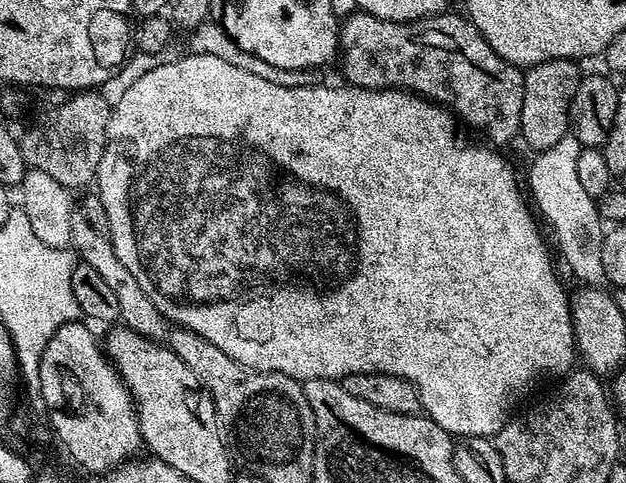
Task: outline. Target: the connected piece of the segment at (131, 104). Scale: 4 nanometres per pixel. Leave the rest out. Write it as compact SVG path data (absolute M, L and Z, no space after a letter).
M189 52L189 53L188 53L188 54L187 54L187 55L185 55L185 56L184 56L184 57L183 57L183 58L181 58L181 60L180 60L180 61L178 61L178 62L176 62L176 63L166 63L166 65L165 65L165 66L164 66L164 67L159 67L159 68L155 68L155 69L154 69L154 71L149 71L149 72L147 72L147 74L146 74L146 75L143 75L143 76L142 76L142 79L138 79L138 81L137 81L137 82L136 82L136 83L134 83L134 85L133 85L133 86L132 86L132 87L130 87L130 91L128 91L128 92L126 92L126 95L125 95L125 96L123 96L123 98L122 98L122 100L121 100L121 101L120 101L120 102L118 102L118 105L117 105L117 106L116 106L116 108L113 108L113 111L112 111L112 114L111 114L111 115L110 115L110 119L109 119L109 120L108 120L108 141L107 141L107 143L105 143L105 144L104 144L104 154L103 154L103 155L102 155L102 159L101 159L101 160L100 160L100 162L99 162L99 163L98 163L98 171L97 171L97 172L96 172L96 180L95 180L95 182L94 182L94 189L97 189L97 191L98 191L98 192L100 192L100 201L98 201L98 205L99 205L99 208L101 208L101 209L103 209L103 210L104 210L104 214L105 214L105 215L106 215L106 219L107 219L107 220L108 220L108 228L107 228L107 230L106 230L106 232L107 232L107 235L108 235L108 237L109 237L109 239L111 239L111 240L112 240L112 246L113 246L113 247L114 247L114 255L118 255L118 256L119 256L119 257L120 257L120 261L121 261L121 262L122 262L122 263L123 263L123 265L124 265L124 266L126 266L126 268L128 268L128 269L129 269L129 270L130 270L130 275L134 275L134 279L138 279L138 283L139 283L139 285L141 285L141 286L142 286L142 288L144 288L144 290L145 290L145 291L146 291L146 295L147 295L147 296L148 296L148 298L149 298L149 299L150 299L150 303L154 303L154 307L158 307L158 311L159 311L159 312L160 312L160 313L161 313L161 315L162 315L162 316L164 316L164 320L165 320L165 321L167 321L167 322L169 322L169 323L171 323L171 324L172 324L172 325L173 325L173 326L176 326L176 327L178 327L178 326L179 326L179 328L182 328L182 329L189 329L189 330L190 330L190 331L194 331L194 332L196 332L196 333L197 333L197 334L198 334L198 335L202 335L202 339L209 339L209 341L210 341L210 343L214 343L214 347L218 347L218 348L219 348L219 349L221 349L221 350L222 350L222 351L226 351L226 352L227 352L227 353L229 353L229 355L230 355L230 359L234 359L234 360L235 360L235 361L238 361L238 362L240 362L240 364L241 364L241 365L243 365L243 366L244 366L244 368L246 368L246 369L256 369L256 370L257 370L257 371L259 371L259 372L260 372L260 373L275 373L275 372L277 372L277 371L278 371L278 372L280 372L280 373L281 373L281 374L282 374L282 375L290 375L290 376L291 376L291 377L294 377L294 378L297 378L297 379L307 379L307 378L309 378L309 377L331 377L331 378L333 378L333 379L339 379L339 378L341 378L341 377L345 377L345 376L346 376L346 375L350 375L350 374L351 374L351 373L352 373L352 372L353 372L353 371L383 371L383 372L384 372L384 373L385 373L385 374L386 374L386 375L398 375L398 376L399 376L399 377L401 377L401 378L402 378L402 379L406 379L406 380L407 380L407 381L409 381L409 383L410 383L410 384L412 384L412 386L413 386L413 387L415 387L415 388L416 388L416 390L417 390L417 391L418 391L418 395L419 395L419 396L420 396L420 408L421 408L421 410L423 410L423 412L424 412L424 413L425 413L425 414L427 414L427 416L429 416L429 417L431 417L431 418L432 418L432 421L433 421L433 422L434 422L434 423L438 423L438 424L439 424L439 425L441 425L441 426L442 426L442 428L443 428L443 429L444 429L444 430L446 430L446 432L448 432L448 433L450 433L450 434L453 434L453 435L495 435L495 434L496 434L496 433L497 433L497 431L499 431L499 430L500 430L500 428L501 428L501 427L503 427L503 425L504 425L504 424L506 424L506 423L507 423L507 422L508 422L508 421L509 421L509 420L510 420L510 418L511 418L511 417L512 417L512 416L513 416L513 413L514 413L514 410L512 410L512 408L514 408L514 407L515 407L515 405L516 405L516 404L518 404L518 403L519 403L519 401L520 401L520 400L522 400L522 399L523 399L523 397L524 397L524 392L526 392L526 391L527 391L527 389L528 389L528 388L530 388L530 387L531 387L531 385L532 385L532 384L534 384L534 383L535 383L535 381L540 381L540 380L542 380L542 379L543 379L543 377L556 377L556 378L555 378L555 379L560 379L560 378L563 378L563 377L564 377L564 376L565 376L565 374L567 374L567 373L568 373L568 372L569 372L569 370L571 370L571 369L572 369L572 368L573 368L573 366L575 366L575 365L572 365L572 364L574 364L574 363L575 363L575 364L577 364L577 361L578 361L578 354L577 354L577 351L576 351L576 336L575 336L575 335L574 335L574 327L573 327L573 326L572 326L572 324L570 324L570 297L569 297L569 294L568 294L568 293L567 293L567 292L566 292L566 293L565 293L565 294L564 294L564 293L563 293L563 291L562 291L562 290L560 290L560 281L559 281L559 279L558 279L558 278L556 278L556 277L555 277L555 275L554 275L554 273L555 273L555 271L556 271L556 269L555 269L555 267L554 267L554 266L552 266L552 261L551 261L551 259L552 259L552 257L551 257L551 255L550 255L550 254L548 254L548 253L546 253L546 254L544 254L544 237L543 237L543 235L542 235L542 234L540 234L540 233L539 233L539 231L540 231L540 229L539 229L539 227L538 227L538 226L536 226L536 221L537 221L537 218L536 218L536 217L535 217L535 216L533 216L533 217L534 217L534 218L532 218L532 217L531 217L531 215L534 215L534 213L533 213L533 210L532 210L532 209L531 209L531 208L530 208L530 205L529 205L529 202L528 202L528 201L527 201L527 200L525 200L525 202L524 202L524 201L523 201L523 199L526 199L526 193L525 193L525 190L524 190L524 189L523 189L523 188L522 188L522 185L521 185L521 189L522 189L522 190L520 190L520 185L519 185L519 183L518 183L518 182L516 182L516 181L514 181L514 182L512 182L512 178L514 178L514 177L515 177L515 175L516 175L516 173L515 173L515 171L514 171L514 170L512 170L512 165L511 165L511 163L510 163L510 162L508 162L508 161L507 161L507 159L506 159L506 158L504 158L504 157L503 157L503 155L502 155L502 154L500 154L500 153L503 153L503 152L500 152L500 151L497 151L497 150L496 150L496 149L495 149L495 148L492 148L492 147L490 147L490 148L489 148L489 146L488 146L488 145L487 145L487 144L484 144L484 143L479 143L479 144L480 144L480 145L467 145L467 143L466 143L466 142L464 142L464 141L462 141L462 142L460 142L460 141L456 141L456 125L457 125L457 126L458 126L458 121L457 121L457 118L456 118L456 117L455 117L455 116L453 116L453 114L452 114L452 113L451 113L451 112L449 112L449 110L448 110L448 109L447 109L447 108L445 108L445 106L443 106L443 105L438 105L438 104L436 104L436 102L435 102L435 101L430 101L430 100L428 100L428 98L427 98L427 97L417 97L417 96L416 96L416 94L415 94L415 93L409 93L409 92L407 92L407 91L405 91L405 90L403 90L403 89L360 89L360 88L359 88L359 87L357 87L357 86L356 86L356 85L349 85L349 84L347 84L347 83L339 83L339 84L340 84L340 85L334 85L334 84L335 84L335 83L327 83L327 84L323 84L323 85L308 85L308 86L294 86L294 87L282 87L282 86L279 86L279 85L277 85L277 84L275 84L275 83L270 83L270 81L269 81L269 80L267 80L267 79L262 79L262 78L261 78L261 76L257 76L257 75L252 75L252 74L251 74L251 73L250 73L250 71L246 71L246 70L243 70L243 69L241 69L241 68L240 68L240 67L234 67L234 63L226 63L226 61L225 61L225 60L221 60L221 59L218 59L218 58L217 58L217 56L215 56L215 55L202 55L202 54L196 54L196 53L194 53L194 52Z

